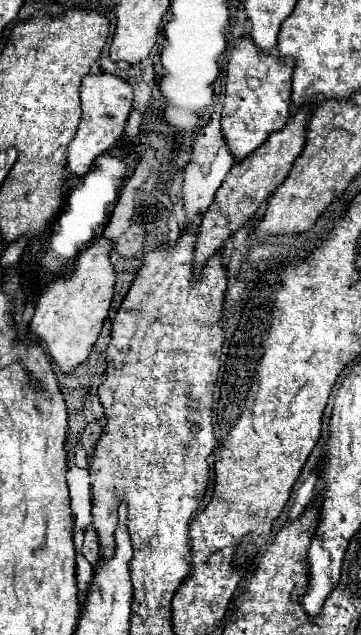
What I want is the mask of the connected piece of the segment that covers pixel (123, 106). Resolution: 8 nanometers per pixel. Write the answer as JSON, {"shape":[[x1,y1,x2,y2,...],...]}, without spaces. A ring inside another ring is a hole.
{"shape":[[98,70,82,80,80,100,82,100,82,118,76,136,68,146,68,170,72,174,84,176,100,154,110,152,112,148,118,146,118,140,124,134,124,126,128,122,128,114,132,110,132,86,128,80,118,78,116,74]]}

